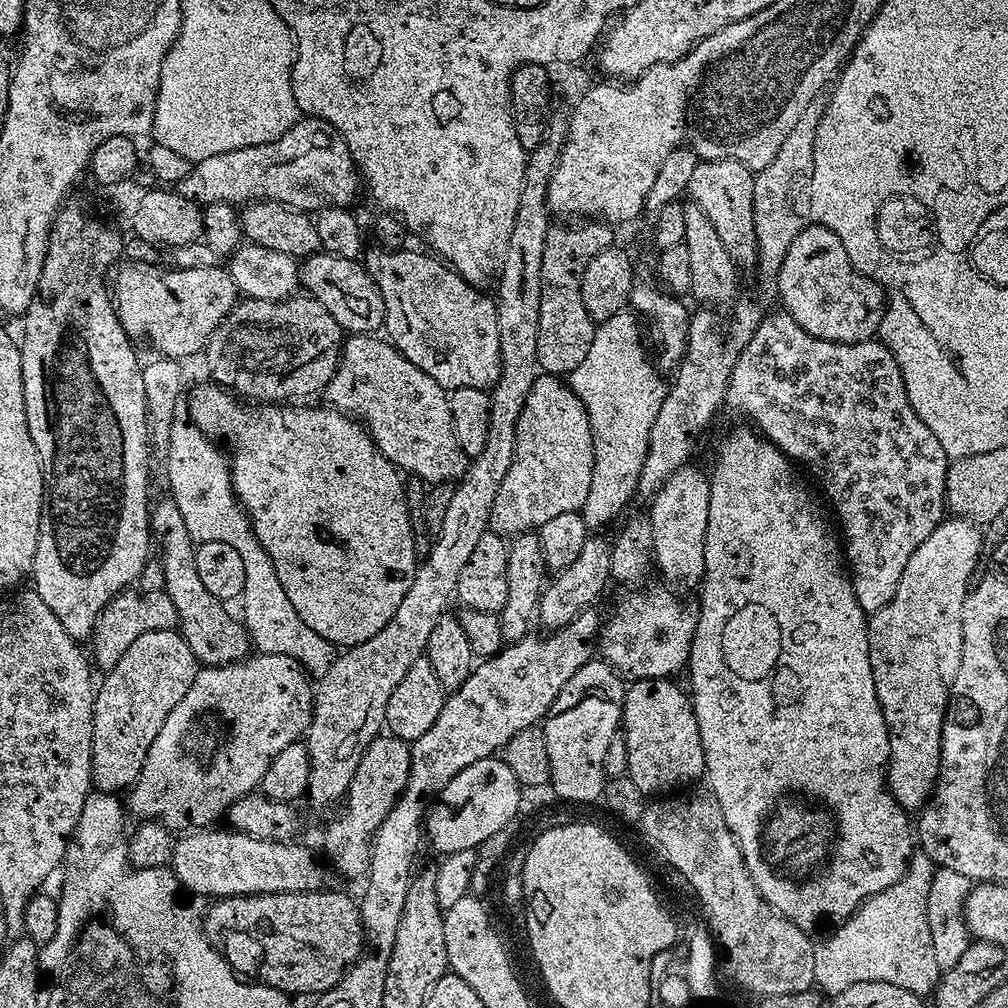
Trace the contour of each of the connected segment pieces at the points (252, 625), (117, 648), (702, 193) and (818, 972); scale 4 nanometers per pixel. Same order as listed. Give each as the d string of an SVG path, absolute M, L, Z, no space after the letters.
M176 414L169 426L169 446L166 463L168 463L168 488L170 499L178 506L178 511L186 522L186 530L190 530L190 538L196 544L205 544L213 540L214 542L226 542L226 546L234 546L242 558L242 567L246 569L246 582L242 589L244 595L244 616L242 623L248 630L248 634L253 645L256 644L261 653L286 654L294 658L309 673L322 674L336 661L338 655L337 645L331 644L322 634L318 634L294 610L290 598L286 598L286 589L282 582L278 582L278 570L274 570L274 562L270 554L258 542L258 538L252 529L252 521L248 518L248 513L240 507L235 492L232 491L232 474L230 464L227 459L220 457L220 452L215 448L213 441L205 436L191 419L184 414Z
M136 590L119 592L96 615L90 637L90 645L92 644L90 656L95 667L101 668L101 673L106 674L111 668L118 666L118 658L122 658L122 654L126 654L126 650L130 650L130 642L134 642L134 638L142 638L142 634L154 630L175 629L180 623L178 610L174 610L174 602L170 602L168 592L163 590L157 590L157 592L132 591Z
M731 158L720 160L701 159L690 177L687 195L691 203L696 204L710 218L714 230L718 230L718 238L722 238L722 246L730 250L732 259L739 265L755 265L758 260L756 247L756 231L754 230L754 182L753 169Z
M908 868L897 884L869 896L855 914L837 927L840 929L829 940L815 945L814 974L816 984L821 989L826 988L830 994L837 994L860 982L890 983L919 994L931 993L935 989L942 971L934 952L934 938L931 937L930 922L927 920L927 899L930 897L933 871L934 868Z

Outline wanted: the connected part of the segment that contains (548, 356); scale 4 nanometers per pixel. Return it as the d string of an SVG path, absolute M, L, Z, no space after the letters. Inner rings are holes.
M588 218L583 222L560 222L560 225L549 227L546 234L546 246L542 250L542 302L538 314L538 362L547 375L563 377L570 374L590 354L590 346L594 342L597 325L588 313L586 302L582 298L582 274L586 274L586 266L590 266L590 258L594 258L602 250L613 247L613 225L601 222L596 218Z

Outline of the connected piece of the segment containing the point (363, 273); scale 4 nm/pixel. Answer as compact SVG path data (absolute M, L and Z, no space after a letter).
M321 250L299 265L303 291L317 300L348 334L376 334L384 323L384 299L367 267L359 259L336 256Z

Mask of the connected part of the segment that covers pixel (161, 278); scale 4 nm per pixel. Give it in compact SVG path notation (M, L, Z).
M121 263L110 280L110 291L116 306L116 317L130 338L144 335L152 340L164 358L192 356L205 347L208 335L223 322L238 303L234 278L227 267L159 272L144 264Z

